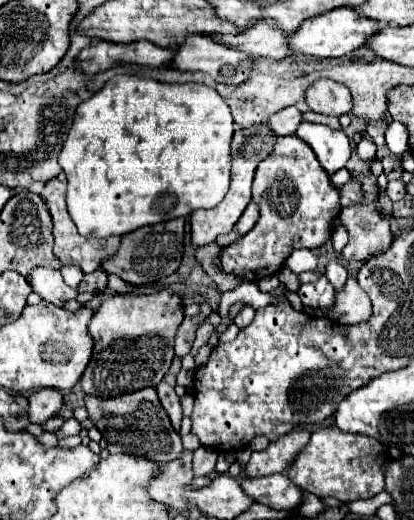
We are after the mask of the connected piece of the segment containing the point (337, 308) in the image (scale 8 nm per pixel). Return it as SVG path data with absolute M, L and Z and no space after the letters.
M352 277L346 281L344 289L336 293L336 303L330 311L330 319L344 323L344 325L356 325L364 323L372 317L372 305L362 287L358 287L358 281Z

